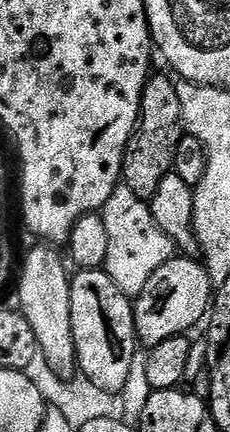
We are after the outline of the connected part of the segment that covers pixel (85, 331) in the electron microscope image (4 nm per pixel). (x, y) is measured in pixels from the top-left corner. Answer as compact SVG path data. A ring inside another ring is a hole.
M106 269L79 270L71 279L69 312L78 373L106 392L121 394L137 351L132 299L121 292Z

